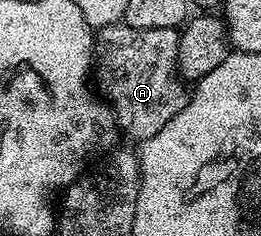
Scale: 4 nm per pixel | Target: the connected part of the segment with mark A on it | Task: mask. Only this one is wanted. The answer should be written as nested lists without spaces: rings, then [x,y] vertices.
[[[122,21],[96,32],[93,45],[96,86],[99,91],[101,86],[100,94],[107,100],[118,128],[124,134],[126,131],[134,141],[155,137],[155,133],[159,133],[159,129],[163,129],[163,125],[167,125],[167,121],[189,102],[190,92],[178,74],[178,49],[179,31],[176,27],[140,31]]]

